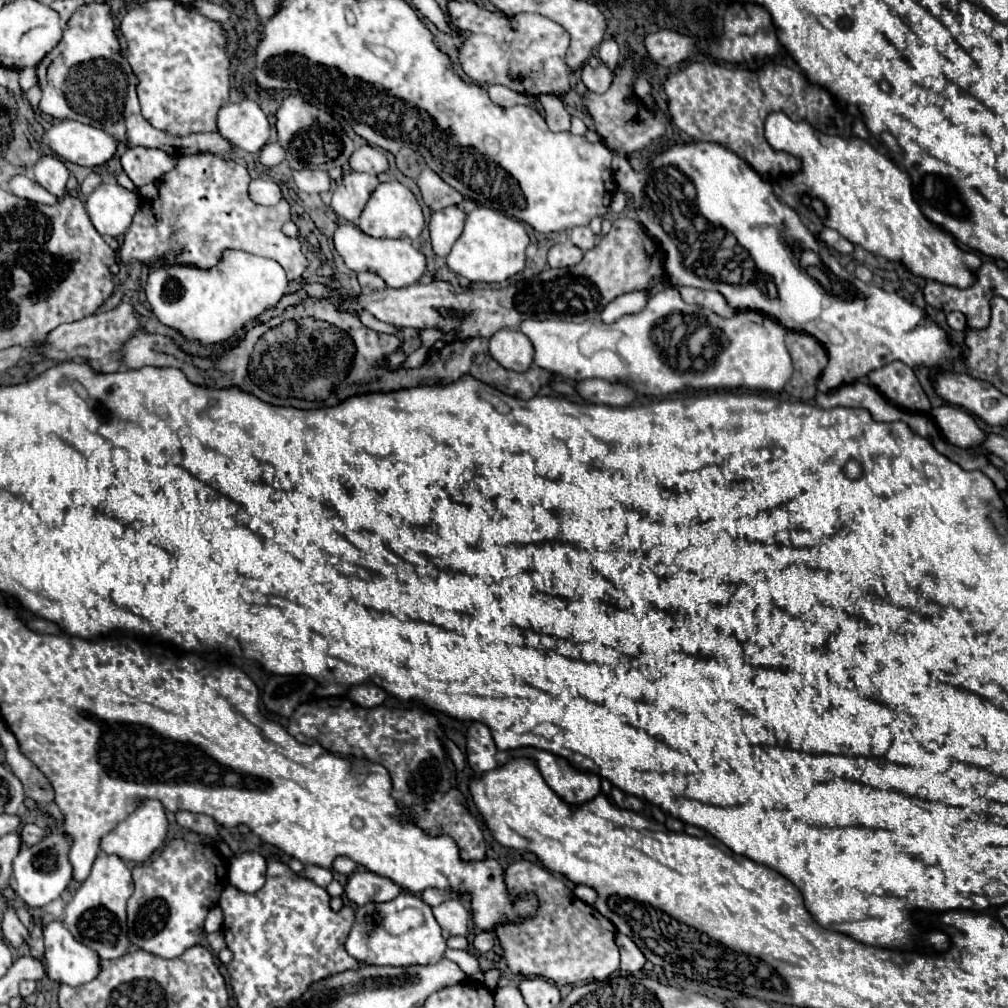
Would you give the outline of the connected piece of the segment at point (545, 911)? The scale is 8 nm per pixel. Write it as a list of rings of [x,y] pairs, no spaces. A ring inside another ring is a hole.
[[[521,860],[507,866],[505,884],[511,894],[535,892],[541,902],[535,918],[495,928],[511,972],[521,976],[541,976],[557,986],[565,986],[607,980],[615,970],[619,970],[619,950],[613,924],[603,916],[599,920],[595,910],[575,898],[573,890],[563,880],[555,878],[547,868],[535,862]]]

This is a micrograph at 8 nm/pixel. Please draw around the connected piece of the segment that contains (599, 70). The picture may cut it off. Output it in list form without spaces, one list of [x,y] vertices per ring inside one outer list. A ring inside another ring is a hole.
[[[583,64],[581,66],[581,80],[585,82],[585,86],[589,90],[601,94],[601,92],[605,92],[611,86],[613,72],[605,64],[599,64],[597,68],[591,68],[589,64]]]

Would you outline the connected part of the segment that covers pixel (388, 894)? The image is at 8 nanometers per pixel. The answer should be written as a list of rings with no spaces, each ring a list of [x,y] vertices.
[[[367,870],[353,872],[345,886],[345,896],[357,906],[365,906],[367,902],[389,902],[399,894],[401,886]]]

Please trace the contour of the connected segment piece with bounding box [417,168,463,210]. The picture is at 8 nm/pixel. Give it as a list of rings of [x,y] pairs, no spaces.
[[[425,168],[417,180],[417,186],[421,190],[423,202],[431,208],[431,210],[443,210],[447,206],[453,204],[461,204],[463,196],[451,188],[447,182],[443,182],[431,168]]]

